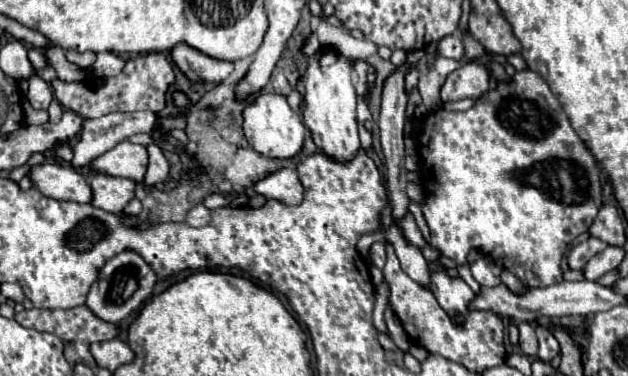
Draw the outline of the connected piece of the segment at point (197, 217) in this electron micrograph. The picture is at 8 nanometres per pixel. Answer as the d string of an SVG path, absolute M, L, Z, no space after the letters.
M197 204L193 210L189 210L185 222L187 222L189 226L205 226L205 224L209 224L209 220L211 220L209 210L207 210L203 204Z

